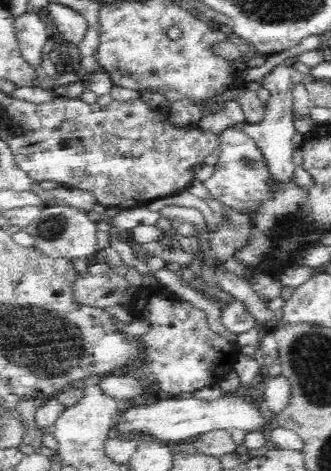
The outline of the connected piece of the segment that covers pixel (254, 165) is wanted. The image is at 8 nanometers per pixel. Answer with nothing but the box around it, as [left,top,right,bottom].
[203,126,276,220]

